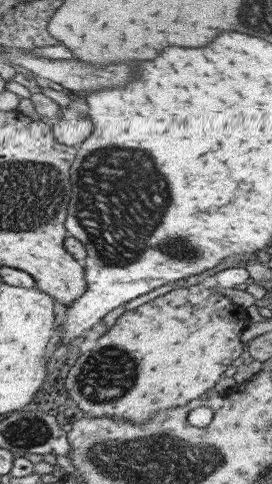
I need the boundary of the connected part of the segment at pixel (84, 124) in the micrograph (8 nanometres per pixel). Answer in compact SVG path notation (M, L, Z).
M72 104L67 107L59 106L55 122L50 123L51 134L54 139L63 144L78 148L78 145L91 134L93 124L85 115L73 110Z

